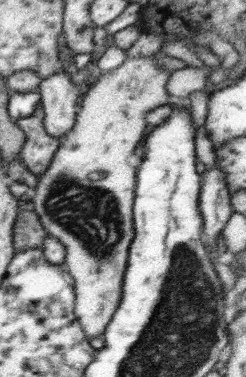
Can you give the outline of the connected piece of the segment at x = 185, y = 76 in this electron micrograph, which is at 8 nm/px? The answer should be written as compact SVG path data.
M206 65L202 68L181 67L169 76L169 81L166 85L167 91L174 97L189 98L192 93L204 89L211 71L211 68Z

